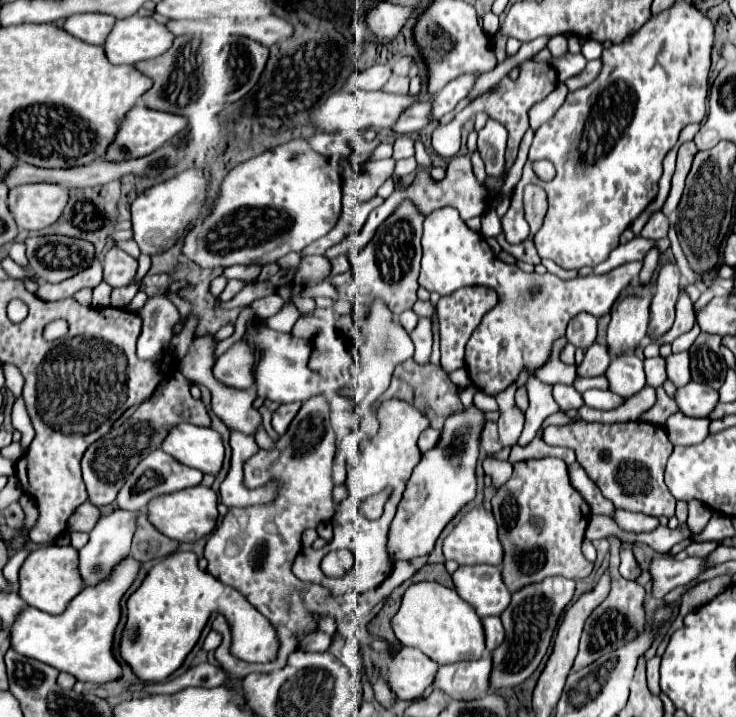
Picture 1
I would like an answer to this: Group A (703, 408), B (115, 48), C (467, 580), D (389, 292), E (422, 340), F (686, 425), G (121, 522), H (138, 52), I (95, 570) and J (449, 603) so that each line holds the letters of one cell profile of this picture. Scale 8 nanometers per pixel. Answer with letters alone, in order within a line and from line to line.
A
B H
C
D
E
F
G I
J

